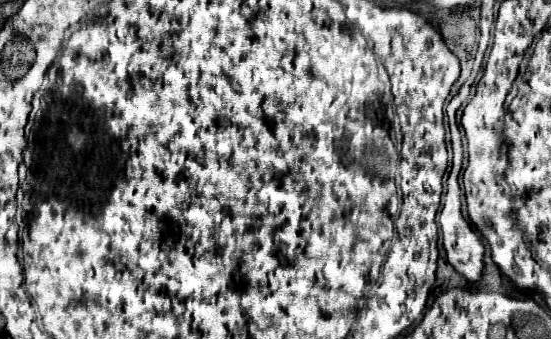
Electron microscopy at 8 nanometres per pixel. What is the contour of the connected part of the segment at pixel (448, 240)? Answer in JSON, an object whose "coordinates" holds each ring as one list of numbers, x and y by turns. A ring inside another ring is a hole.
{"coordinates":[[488,33,488,43,486,43,486,49,480,49,480,55,478,55,478,59,482,59,482,61,478,61,478,63,480,63,480,65,478,65,478,67,474,67,474,69,471,68,471,77,470,77,470,80,469,81,466,81,459,89,458,93,451,99,451,101,449,102,448,104,448,109,446,111,448,117,450,117,450,133,452,133,452,151,454,151,454,157,452,157,452,171,450,171,450,175,448,175,448,181,446,181,446,195,444,195,444,205,442,205,442,211,440,211,440,227,442,227,442,235,444,235,444,247,446,247,446,259,448,259,448,263,450,263,450,265,452,265,452,267,454,267,454,269,456,269,456,271,458,271,458,273,460,273,460,275,464,275,464,277,466,277,466,279,468,279,468,281,478,281,478,279,480,279,480,275,482,275,482,265,484,265,484,245,482,245,482,241,480,241,480,237,478,237,478,233,476,233,476,231,474,231,474,229,472,229,472,225,470,225,470,223,468,223,468,221,466,221,466,219,464,219,464,215,462,215,462,203,460,203,460,185,458,185,458,175,461,175,461,170,463,168,463,156,464,156,464,149,463,149,463,144,462,144,462,141,460,141,460,131,458,131,458,125,456,125,456,112,457,110,460,108,461,104,464,102,464,100,466,100,469,95,470,95,470,92,471,92,471,86,473,85,475,78,477,77,480,69,481,69,481,66,482,66,482,63,483,63,483,58,484,58,484,54,485,54,485,51,487,50,488,48,488,45,489,45,489,41,490,41,490,33]]}

